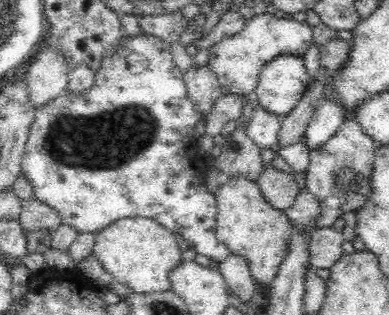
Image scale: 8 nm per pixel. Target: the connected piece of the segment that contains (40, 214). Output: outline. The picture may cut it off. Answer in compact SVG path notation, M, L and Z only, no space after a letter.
M34 198L21 201L19 225L25 235L47 231L51 236L62 226L59 212Z

